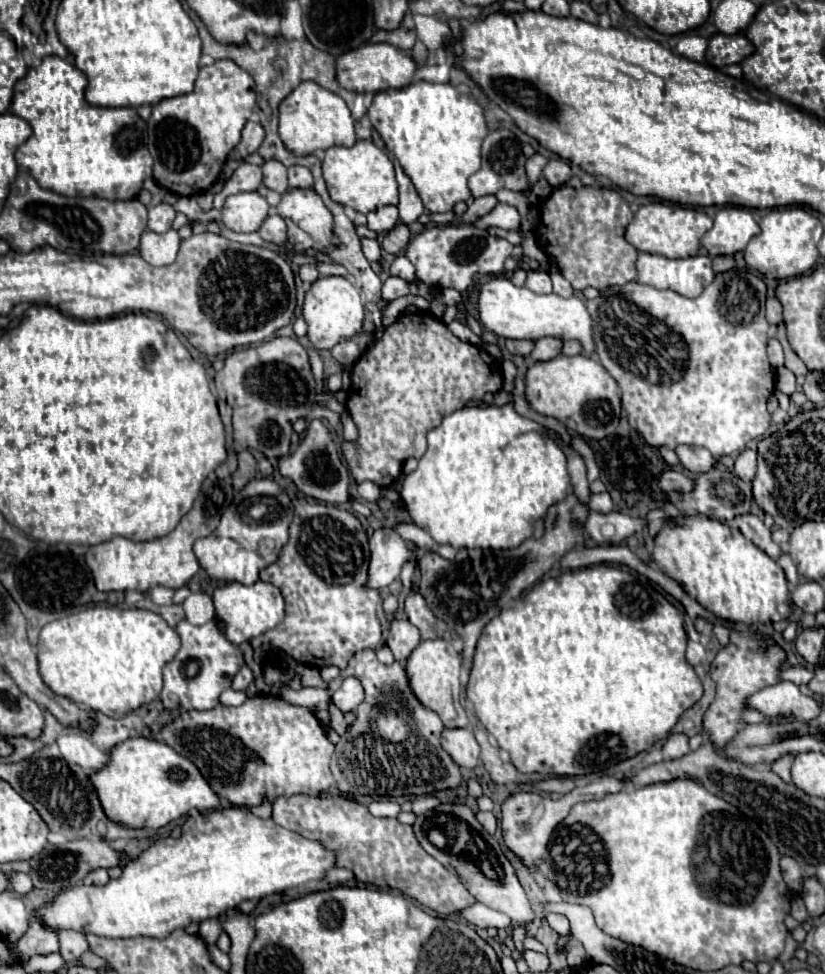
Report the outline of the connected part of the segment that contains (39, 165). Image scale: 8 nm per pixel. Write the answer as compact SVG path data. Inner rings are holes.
M56 55L44 57L40 67L28 69L28 73L20 81L16 81L10 111L26 119L32 127L30 139L16 151L16 163L28 169L42 189L50 189L66 197L100 197L110 201L136 199L142 191L144 179L152 175L152 157L146 149L144 135L146 123L130 107L102 109L88 105L84 99L86 85L86 75L78 67L70 65L68 61Z

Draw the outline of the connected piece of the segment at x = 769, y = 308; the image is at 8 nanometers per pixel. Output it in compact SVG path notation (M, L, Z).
M770 297L766 301L766 319L770 323L774 323L774 325L782 323L782 305L780 305L780 301L776 297Z

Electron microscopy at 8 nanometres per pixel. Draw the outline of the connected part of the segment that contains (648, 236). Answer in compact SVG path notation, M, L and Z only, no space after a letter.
M648 203L638 209L632 223L626 229L626 241L632 243L638 251L664 255L668 259L692 257L698 255L700 237L710 229L712 219L698 209L680 207L674 203Z

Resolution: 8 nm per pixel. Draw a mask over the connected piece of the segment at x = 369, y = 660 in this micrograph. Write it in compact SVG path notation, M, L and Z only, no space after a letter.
M372 649L356 653L344 673L354 675L362 681L366 691L366 699L356 709L356 721L348 727L342 739L336 743L336 751L330 759L330 771L336 779L336 785L342 793L350 795L424 795L440 789L456 787L462 783L460 769L448 757L448 753L440 745L440 731L444 729L438 713L424 709L416 695L408 685L408 675L402 661L394 661L392 665L384 665L378 661Z

